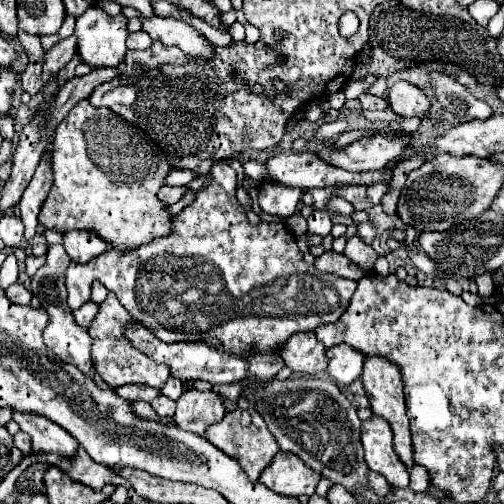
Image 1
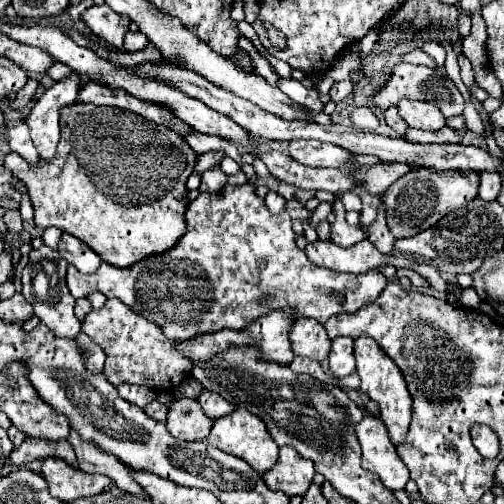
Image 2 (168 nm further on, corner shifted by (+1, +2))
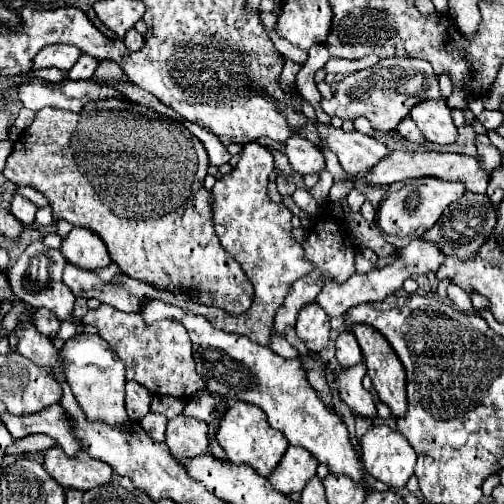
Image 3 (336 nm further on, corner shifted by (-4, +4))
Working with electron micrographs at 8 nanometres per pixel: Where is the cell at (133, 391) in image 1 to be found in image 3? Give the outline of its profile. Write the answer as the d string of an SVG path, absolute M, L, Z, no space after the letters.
M127 382L125 404L127 404L129 416L131 416L135 422L139 422L139 420L149 412L151 400L153 400L153 394L151 394L147 388L143 388L143 386L137 384L137 382Z

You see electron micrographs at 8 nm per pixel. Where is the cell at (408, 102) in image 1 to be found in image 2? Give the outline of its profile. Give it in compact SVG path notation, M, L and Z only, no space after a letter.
M400 100L398 102L400 116L410 128L420 128L420 130L440 130L446 126L446 120L442 112L430 104L430 102L412 102L412 100Z

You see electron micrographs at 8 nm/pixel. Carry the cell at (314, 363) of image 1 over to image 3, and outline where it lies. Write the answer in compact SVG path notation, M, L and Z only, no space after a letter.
M313 302L299 312L295 332L309 350L321 352L329 342L329 316Z

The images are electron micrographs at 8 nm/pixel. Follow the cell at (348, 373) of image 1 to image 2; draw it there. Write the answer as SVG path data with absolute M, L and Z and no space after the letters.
M334 338L330 352L330 372L336 378L350 376L356 370L354 364L354 340L352 338Z

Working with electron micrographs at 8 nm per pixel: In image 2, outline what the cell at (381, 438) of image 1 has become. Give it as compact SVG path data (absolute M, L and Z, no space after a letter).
M364 416L354 430L362 448L362 468L378 474L388 490L402 490L410 476L388 438L384 422L376 416Z

